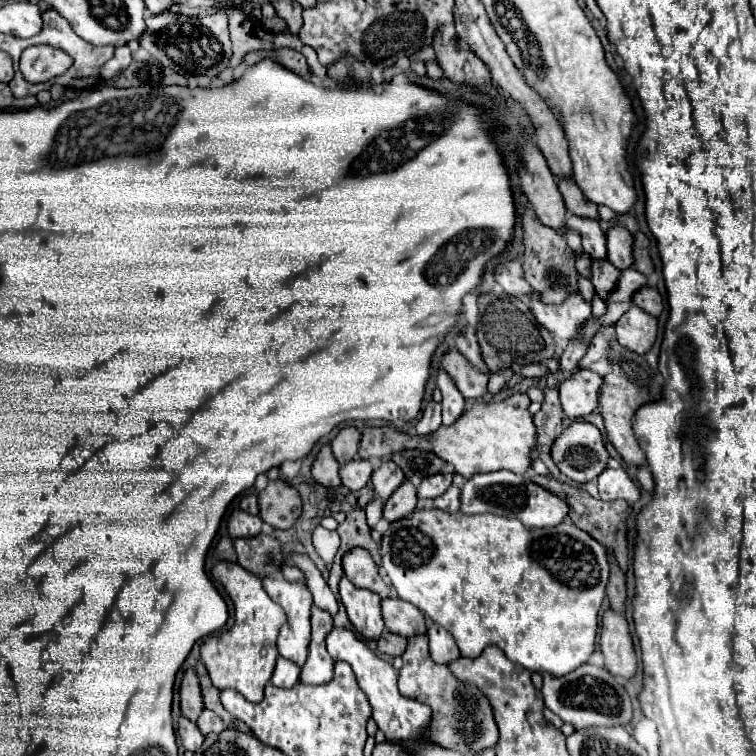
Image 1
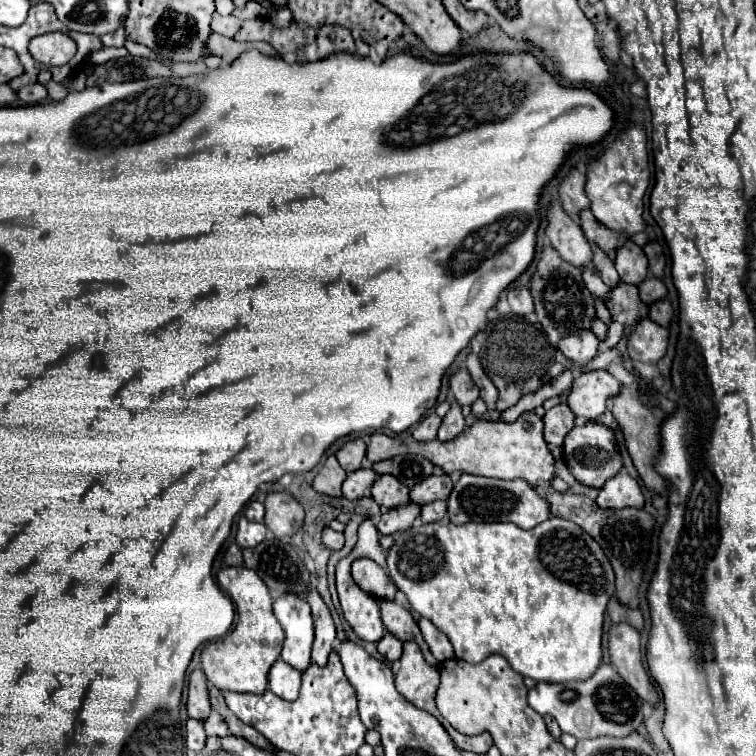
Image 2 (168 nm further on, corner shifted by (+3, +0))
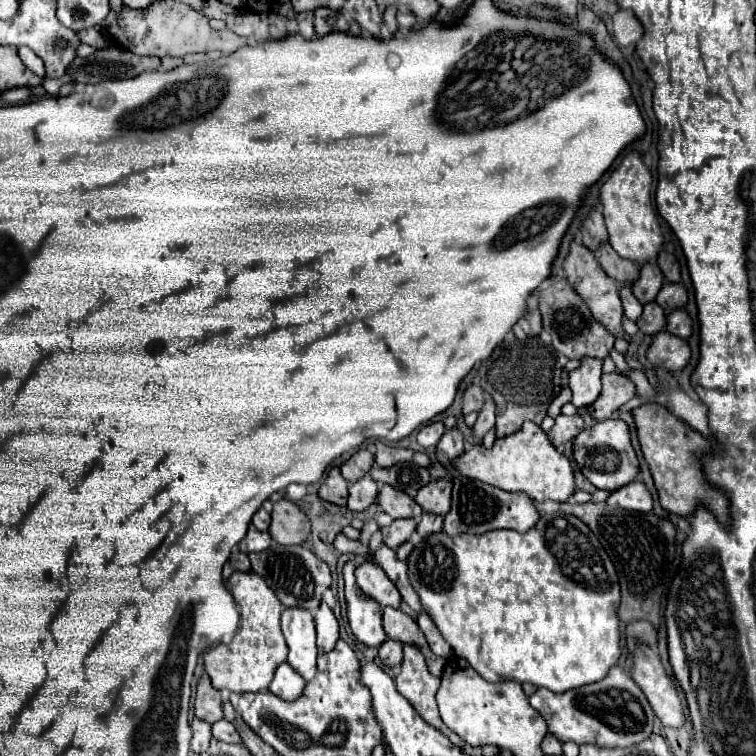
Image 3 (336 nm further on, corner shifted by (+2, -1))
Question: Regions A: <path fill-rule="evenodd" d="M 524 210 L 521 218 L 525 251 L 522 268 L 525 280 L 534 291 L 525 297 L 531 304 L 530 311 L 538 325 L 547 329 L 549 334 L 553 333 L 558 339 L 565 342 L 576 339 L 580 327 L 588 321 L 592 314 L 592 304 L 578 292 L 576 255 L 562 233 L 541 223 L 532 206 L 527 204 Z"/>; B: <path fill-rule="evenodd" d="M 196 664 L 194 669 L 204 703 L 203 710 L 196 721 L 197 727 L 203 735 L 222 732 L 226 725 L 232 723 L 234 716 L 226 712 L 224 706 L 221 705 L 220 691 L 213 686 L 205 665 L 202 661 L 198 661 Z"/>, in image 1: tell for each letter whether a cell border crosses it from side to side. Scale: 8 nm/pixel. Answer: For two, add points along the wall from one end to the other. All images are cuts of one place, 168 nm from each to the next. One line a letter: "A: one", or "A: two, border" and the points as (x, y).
A: two, border (533, 292), (536, 292), (548, 303), (558, 303), (569, 294), (577, 292)
B: two, border (204, 707), (210, 709), (225, 725)

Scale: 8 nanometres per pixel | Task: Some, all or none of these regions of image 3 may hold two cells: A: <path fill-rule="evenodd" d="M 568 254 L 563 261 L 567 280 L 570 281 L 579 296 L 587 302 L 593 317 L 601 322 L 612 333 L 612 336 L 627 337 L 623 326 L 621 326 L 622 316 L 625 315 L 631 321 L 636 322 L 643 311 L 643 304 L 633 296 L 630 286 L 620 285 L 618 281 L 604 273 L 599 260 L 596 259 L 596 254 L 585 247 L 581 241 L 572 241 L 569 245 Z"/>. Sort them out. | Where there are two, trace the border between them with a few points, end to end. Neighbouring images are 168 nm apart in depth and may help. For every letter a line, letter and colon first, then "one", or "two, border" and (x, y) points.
A: two, border (621, 285), (617, 291), (624, 314)

